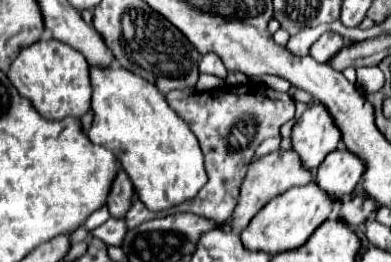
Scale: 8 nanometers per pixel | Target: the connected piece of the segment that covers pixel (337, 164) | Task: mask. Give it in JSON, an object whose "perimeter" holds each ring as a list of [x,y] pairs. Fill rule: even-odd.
{"perimeter":[[[334,150],[326,156],[316,172],[316,184],[334,200],[344,200],[352,194],[360,176],[364,174],[364,162],[348,150]]]}

